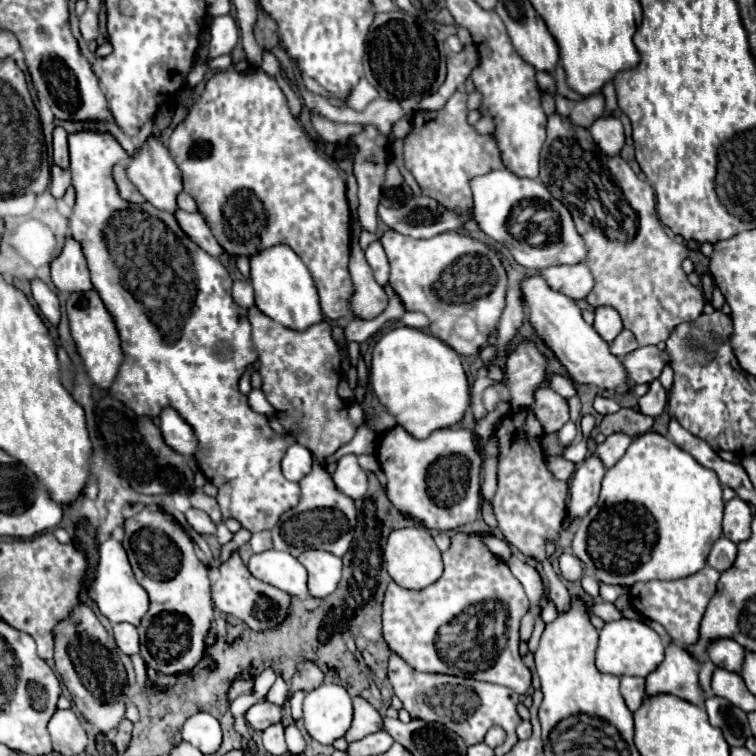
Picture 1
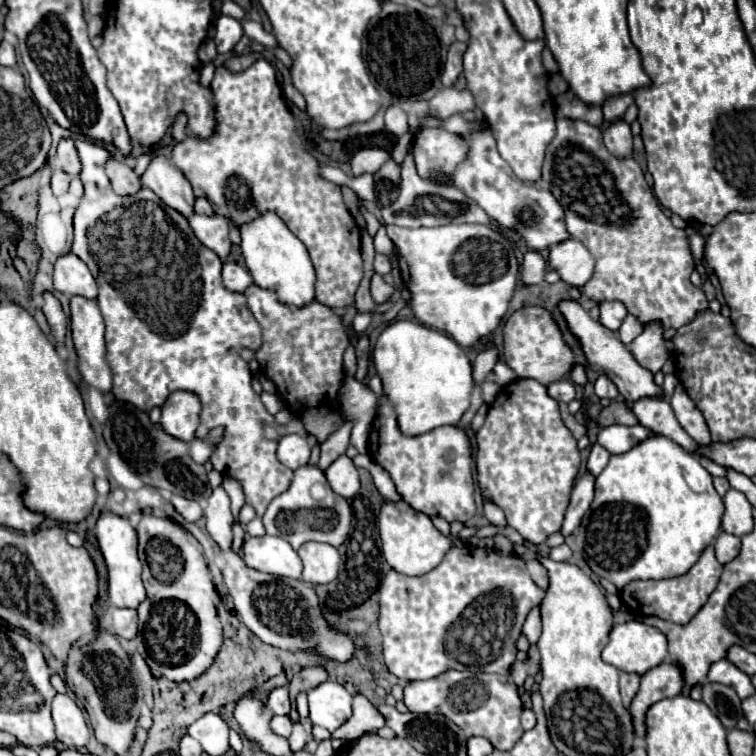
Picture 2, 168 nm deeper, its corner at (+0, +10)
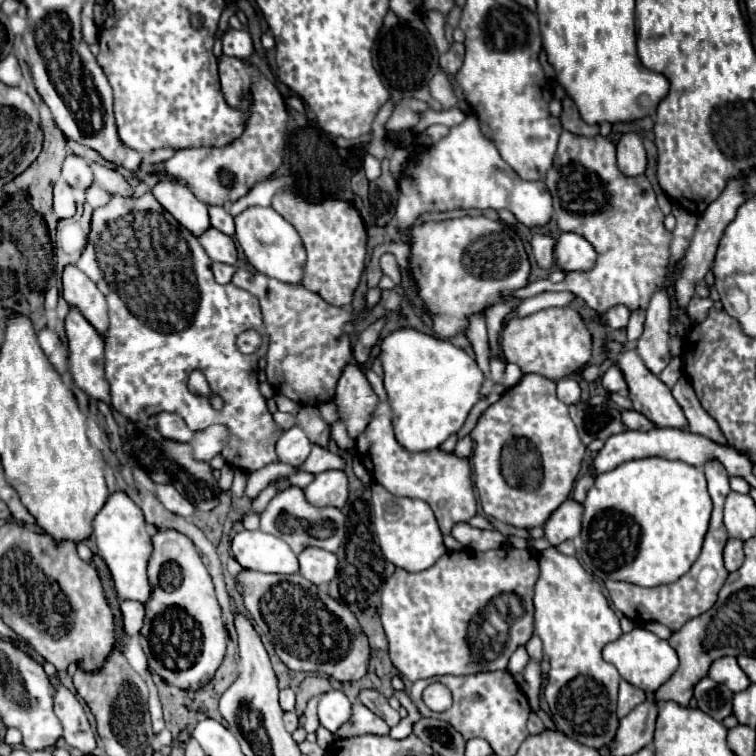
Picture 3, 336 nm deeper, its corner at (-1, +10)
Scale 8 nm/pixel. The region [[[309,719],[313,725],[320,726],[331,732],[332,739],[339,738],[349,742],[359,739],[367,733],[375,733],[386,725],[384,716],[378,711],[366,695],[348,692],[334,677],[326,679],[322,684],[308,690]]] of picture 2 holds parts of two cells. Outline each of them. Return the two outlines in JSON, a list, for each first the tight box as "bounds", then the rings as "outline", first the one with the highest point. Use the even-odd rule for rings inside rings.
[{"bounds":[308,677,353,732],"outline":[[[334,677],[308,690],[309,719],[313,725],[334,732],[352,714],[353,694]]]},{"bounds":[331,693,386,742],"outline":[[[356,693],[352,699],[352,714],[340,728],[331,732],[332,739],[339,738],[349,742],[359,739],[367,733],[375,733],[386,725],[384,716],[378,711],[366,695]]]}]

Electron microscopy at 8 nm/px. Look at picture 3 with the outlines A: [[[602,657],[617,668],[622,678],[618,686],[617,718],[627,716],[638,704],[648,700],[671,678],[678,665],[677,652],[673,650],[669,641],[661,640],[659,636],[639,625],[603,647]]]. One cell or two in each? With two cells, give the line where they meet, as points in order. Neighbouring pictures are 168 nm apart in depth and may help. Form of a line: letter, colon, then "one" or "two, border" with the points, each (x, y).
A: two, border (621, 679), (639, 687), (650, 696)

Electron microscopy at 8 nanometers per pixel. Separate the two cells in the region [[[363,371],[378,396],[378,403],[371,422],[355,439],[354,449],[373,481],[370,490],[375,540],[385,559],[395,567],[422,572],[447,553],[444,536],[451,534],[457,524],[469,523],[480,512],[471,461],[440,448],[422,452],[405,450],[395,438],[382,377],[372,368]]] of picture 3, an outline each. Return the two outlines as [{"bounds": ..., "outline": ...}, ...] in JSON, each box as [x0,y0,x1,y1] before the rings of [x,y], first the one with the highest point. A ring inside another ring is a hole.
[{"bounds":[354,368,480,536],"outline":[[[372,368],[363,371],[371,389],[378,396],[378,403],[371,422],[355,439],[354,449],[372,481],[381,484],[393,496],[417,498],[427,502],[444,536],[451,534],[457,524],[469,523],[470,518],[480,512],[470,459],[461,459],[454,452],[442,451],[440,448],[422,452],[405,450],[395,438],[392,410],[382,377]]]},{"bounds":[370,482,447,572],"outline":[[[374,482],[370,490],[375,540],[388,562],[408,572],[422,572],[447,553],[444,535],[427,502],[417,498],[393,496],[381,484]]]}]

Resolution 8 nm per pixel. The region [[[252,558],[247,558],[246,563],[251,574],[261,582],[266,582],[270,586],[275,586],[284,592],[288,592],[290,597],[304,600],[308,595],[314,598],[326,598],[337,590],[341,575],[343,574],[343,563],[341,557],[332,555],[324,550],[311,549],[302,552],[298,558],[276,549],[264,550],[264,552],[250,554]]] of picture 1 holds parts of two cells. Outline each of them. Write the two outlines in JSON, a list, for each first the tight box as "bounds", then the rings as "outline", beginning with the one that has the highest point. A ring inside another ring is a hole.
[{"bounds":[246,549,308,600],"outline":[[[276,549],[252,553],[250,556],[252,558],[247,558],[246,563],[255,578],[288,592],[290,597],[300,600],[308,598],[308,574],[295,556]]]},{"bounds":[297,549,343,598],"outline":[[[311,549],[302,552],[297,560],[306,568],[309,595],[326,598],[337,590],[343,574],[341,557],[324,550]]]}]

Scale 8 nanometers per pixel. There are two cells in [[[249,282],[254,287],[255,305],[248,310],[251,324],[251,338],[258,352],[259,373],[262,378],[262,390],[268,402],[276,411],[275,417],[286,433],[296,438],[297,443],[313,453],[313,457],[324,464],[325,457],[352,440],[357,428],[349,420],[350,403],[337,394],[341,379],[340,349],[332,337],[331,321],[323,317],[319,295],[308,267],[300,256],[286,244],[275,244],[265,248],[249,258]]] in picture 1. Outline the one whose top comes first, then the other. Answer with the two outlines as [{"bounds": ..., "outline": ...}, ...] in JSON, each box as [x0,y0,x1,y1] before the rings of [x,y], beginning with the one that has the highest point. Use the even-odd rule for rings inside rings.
[{"bounds":[249,244,323,330],"outline":[[[275,244],[249,258],[249,282],[254,287],[255,306],[286,328],[305,330],[323,317],[319,295],[308,267],[286,244]]]},{"bounds":[247,305,357,464],"outline":[[[255,305],[247,308],[251,338],[258,352],[262,390],[286,433],[324,464],[325,457],[352,440],[357,428],[349,420],[350,403],[337,394],[341,379],[340,349],[332,337],[331,321],[323,318],[305,330],[286,328]]]}]

